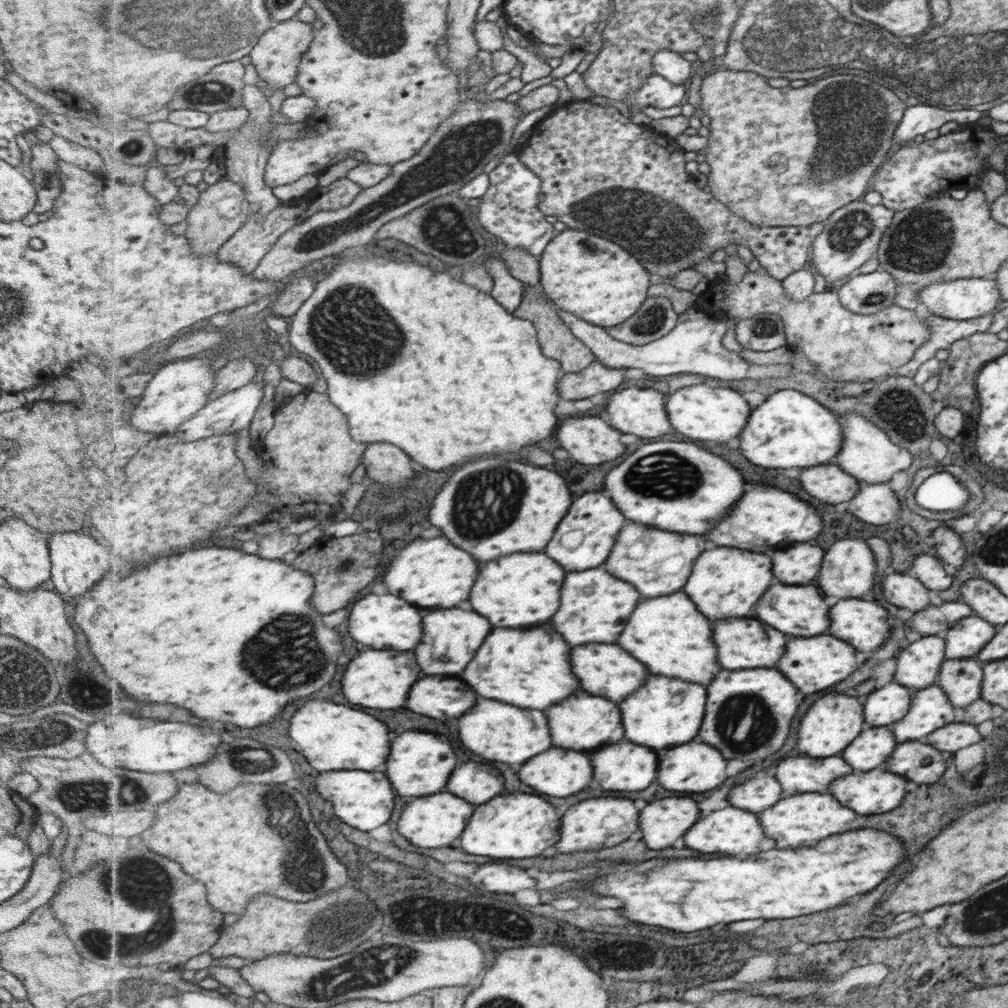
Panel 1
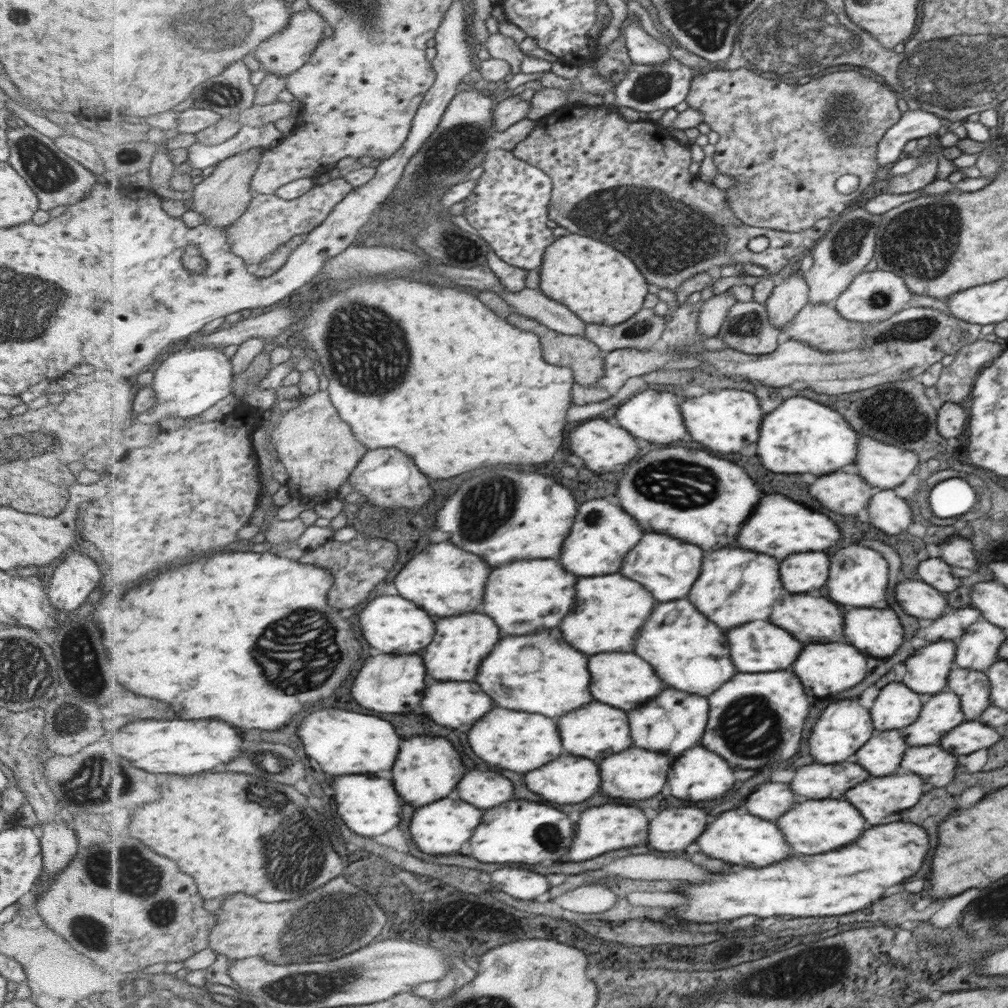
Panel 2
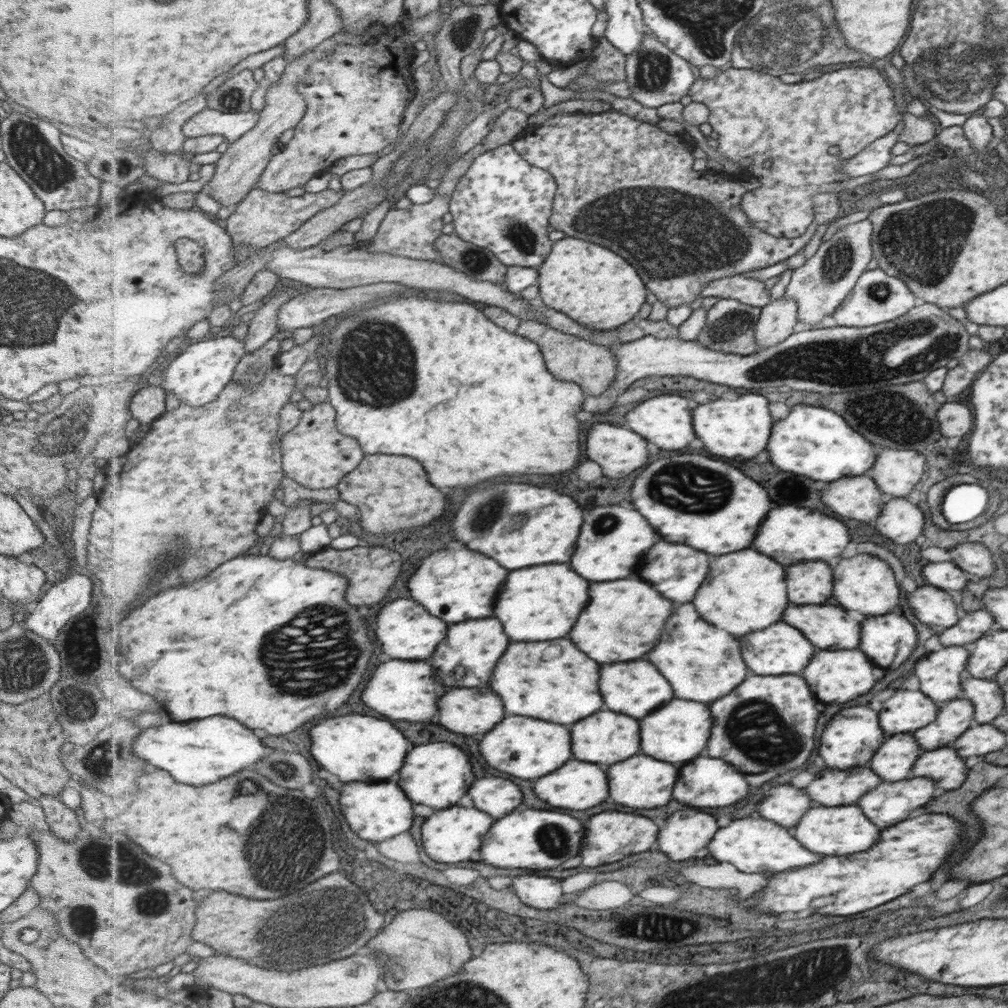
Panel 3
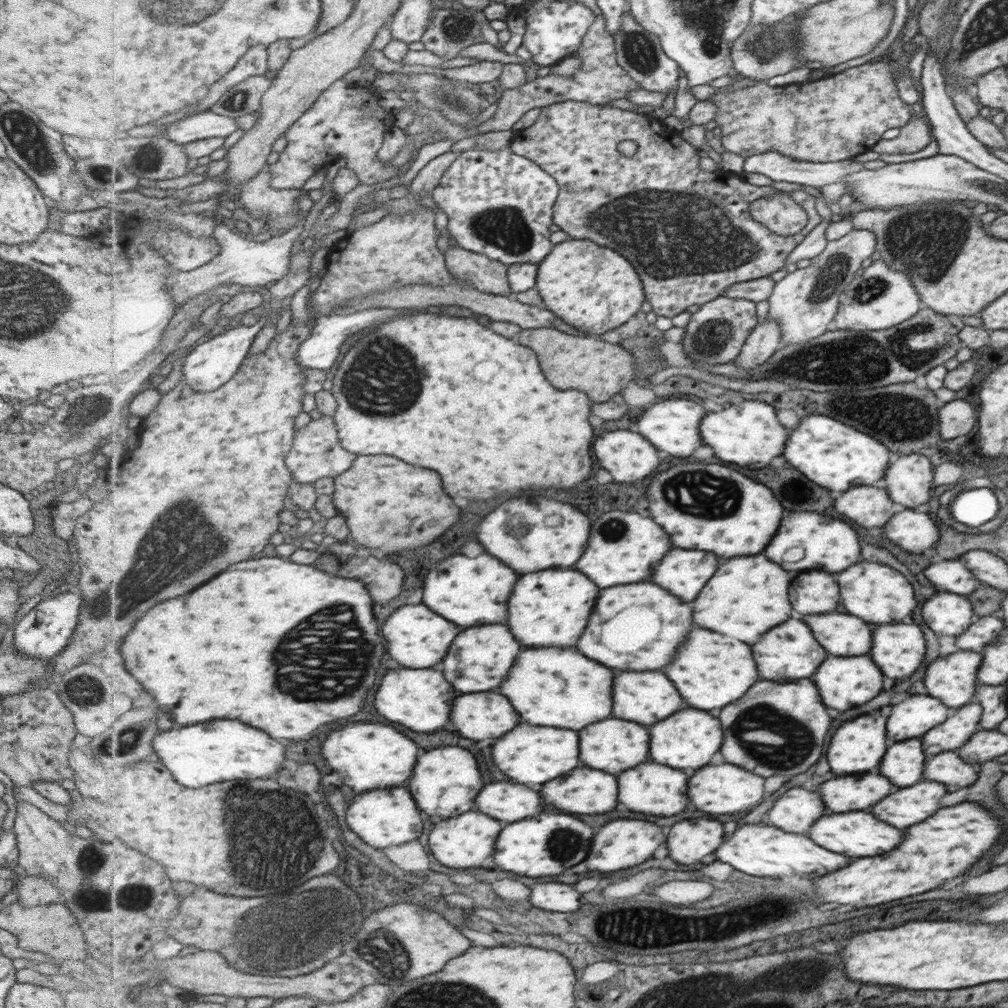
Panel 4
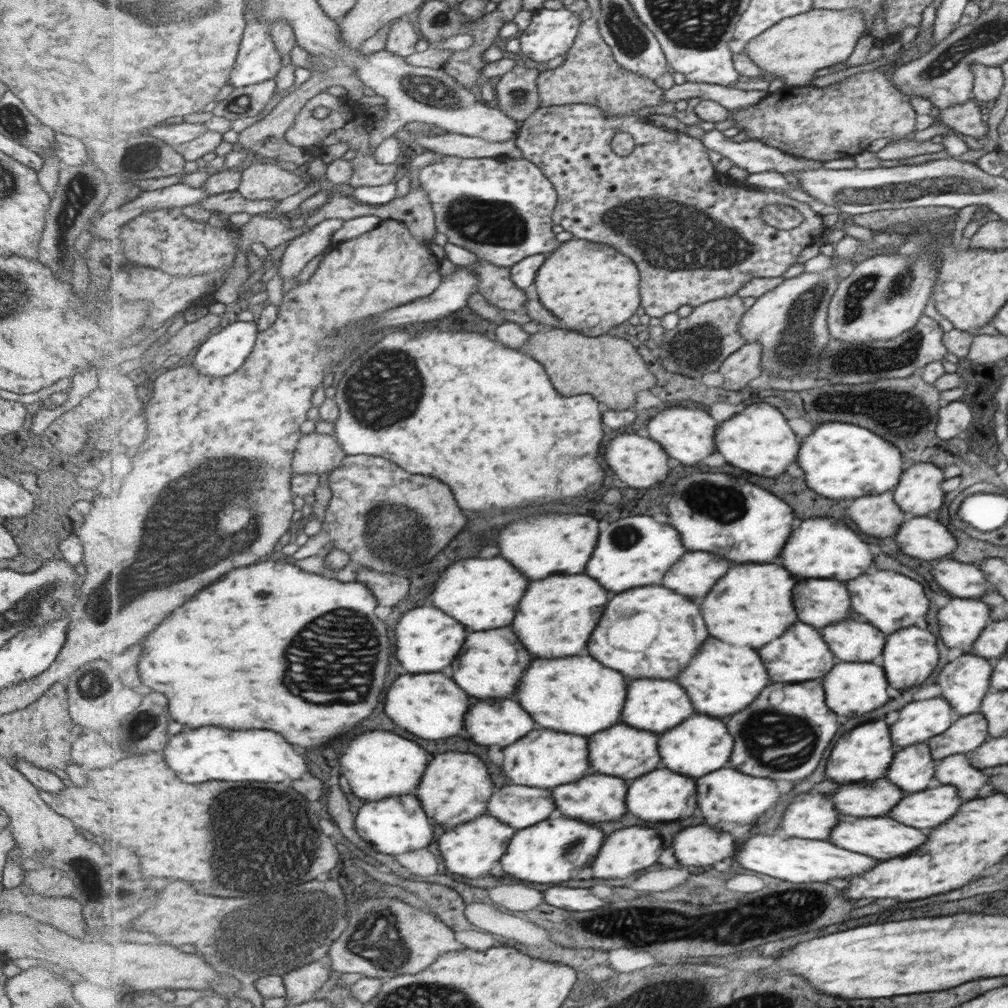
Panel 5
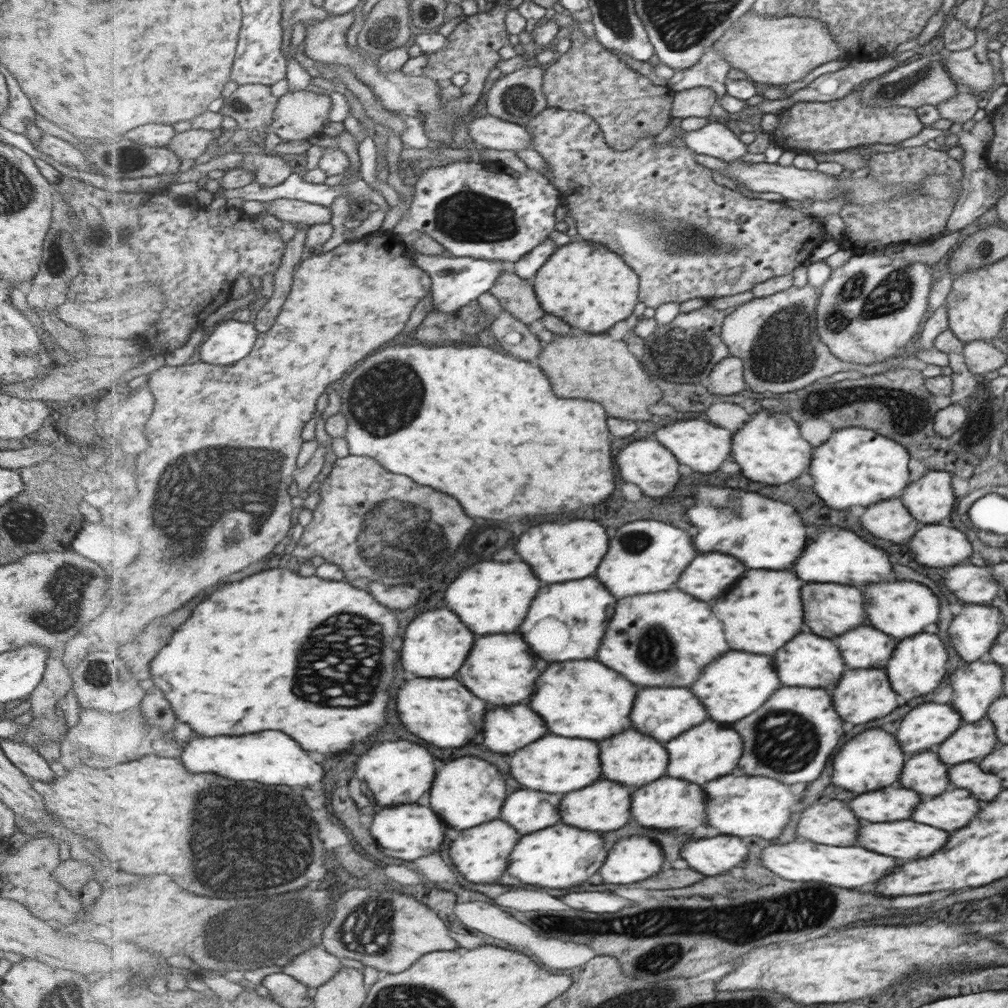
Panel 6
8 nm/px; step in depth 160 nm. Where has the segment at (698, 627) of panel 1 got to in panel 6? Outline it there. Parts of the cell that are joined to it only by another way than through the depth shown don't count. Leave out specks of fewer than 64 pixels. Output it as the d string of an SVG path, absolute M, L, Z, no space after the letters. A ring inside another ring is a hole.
M733 650L731 654L725 654L723 658L711 662L691 690L701 698L701 702L705 702L705 708L713 720L737 722L757 712L777 688L779 682L773 672L773 658Z

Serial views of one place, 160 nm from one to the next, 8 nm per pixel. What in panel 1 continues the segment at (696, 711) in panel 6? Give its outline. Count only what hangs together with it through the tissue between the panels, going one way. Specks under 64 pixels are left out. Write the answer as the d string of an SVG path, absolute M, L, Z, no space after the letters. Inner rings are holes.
M587 644L573 648L573 672L579 676L587 692L609 698L613 702L623 702L635 694L651 674L643 662L633 658L617 644Z

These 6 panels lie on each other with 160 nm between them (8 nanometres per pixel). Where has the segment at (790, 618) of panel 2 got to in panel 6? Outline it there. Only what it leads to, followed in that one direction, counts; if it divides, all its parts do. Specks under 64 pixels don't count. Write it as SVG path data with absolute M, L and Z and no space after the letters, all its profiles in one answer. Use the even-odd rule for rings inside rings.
M859 626L857 630L849 630L849 634L835 638L847 668L885 668L896 648L895 640L871 626Z

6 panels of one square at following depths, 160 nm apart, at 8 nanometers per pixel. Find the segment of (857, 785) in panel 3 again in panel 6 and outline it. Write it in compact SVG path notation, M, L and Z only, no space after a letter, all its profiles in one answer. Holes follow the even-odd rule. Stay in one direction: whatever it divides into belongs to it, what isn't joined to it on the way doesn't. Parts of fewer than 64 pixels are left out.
M885 788L873 790L867 794L859 794L849 802L849 808L857 818L869 822L893 822L907 820L921 798L913 790L905 788Z

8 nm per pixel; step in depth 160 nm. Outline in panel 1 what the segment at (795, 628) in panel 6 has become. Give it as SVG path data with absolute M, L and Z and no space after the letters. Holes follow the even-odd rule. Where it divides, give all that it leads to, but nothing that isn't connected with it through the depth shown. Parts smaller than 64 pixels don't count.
M721 546L715 550L707 550L705 554L701 554L701 558L697 558L693 578L689 578L689 586L685 586L685 592L693 598L693 602L697 602L699 610L711 620L743 618L751 616L761 596L771 588L771 582L773 582L773 562L769 556Z

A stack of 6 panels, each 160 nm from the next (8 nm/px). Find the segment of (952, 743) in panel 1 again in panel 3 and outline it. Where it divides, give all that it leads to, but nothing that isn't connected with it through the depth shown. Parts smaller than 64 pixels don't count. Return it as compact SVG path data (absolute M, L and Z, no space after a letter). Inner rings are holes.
M987 723L973 724L960 736L951 748L956 750L961 758L986 755L987 752L999 750L1006 745L1006 734Z

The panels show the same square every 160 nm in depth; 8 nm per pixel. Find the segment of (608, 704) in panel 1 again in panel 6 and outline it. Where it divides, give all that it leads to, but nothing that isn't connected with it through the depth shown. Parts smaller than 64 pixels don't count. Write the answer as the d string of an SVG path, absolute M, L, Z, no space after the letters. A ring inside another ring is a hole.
M627 730L627 732L619 734L617 738L601 742L599 746L601 746L601 760L605 766L605 778L609 778L609 780L621 782L625 786L641 788L667 774L669 752L661 742L657 742L651 736L645 736L635 730Z

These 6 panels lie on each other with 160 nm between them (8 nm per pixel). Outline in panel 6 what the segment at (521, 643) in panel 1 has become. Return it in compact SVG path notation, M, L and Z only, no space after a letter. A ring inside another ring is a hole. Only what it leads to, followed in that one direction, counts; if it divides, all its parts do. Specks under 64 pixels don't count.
M597 660L551 664L537 682L531 708L537 710L553 734L567 738L607 740L631 728L631 712L639 688L623 674L607 668Z

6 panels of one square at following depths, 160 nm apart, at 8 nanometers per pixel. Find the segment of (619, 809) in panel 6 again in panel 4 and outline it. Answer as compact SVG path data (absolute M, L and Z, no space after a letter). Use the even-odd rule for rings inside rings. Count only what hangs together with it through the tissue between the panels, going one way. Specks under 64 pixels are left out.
M577 768L573 770L573 774L565 778L547 782L543 788L543 798L545 802L573 814L607 814L615 810L619 804L619 786L613 774L607 774L603 770L593 770L593 768Z

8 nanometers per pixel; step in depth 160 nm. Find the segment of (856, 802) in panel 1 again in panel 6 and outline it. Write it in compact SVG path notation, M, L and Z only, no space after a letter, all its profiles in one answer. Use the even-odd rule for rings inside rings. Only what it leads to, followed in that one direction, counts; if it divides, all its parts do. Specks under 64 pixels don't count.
M955 788L951 792L939 794L935 798L923 800L921 806L913 812L913 822L925 822L929 826L937 826L941 830L957 830L969 824L979 810L979 802L963 788Z

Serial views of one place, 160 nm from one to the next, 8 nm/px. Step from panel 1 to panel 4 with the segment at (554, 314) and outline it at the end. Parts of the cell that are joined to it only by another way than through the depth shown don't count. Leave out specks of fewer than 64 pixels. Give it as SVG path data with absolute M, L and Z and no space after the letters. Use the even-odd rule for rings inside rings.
M554 328L522 329L517 339L536 351L540 365L553 386L557 386L559 390L585 390L595 402L611 401L611 398L626 389L627 382L634 376L634 371L630 367L634 357L619 342L609 343L591 335L573 336Z

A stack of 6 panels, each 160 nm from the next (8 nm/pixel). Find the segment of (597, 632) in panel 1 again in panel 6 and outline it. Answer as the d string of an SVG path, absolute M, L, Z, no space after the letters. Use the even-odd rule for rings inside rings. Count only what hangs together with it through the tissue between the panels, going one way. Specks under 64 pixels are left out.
M673 588L659 594L621 598L605 636L605 646L601 646L597 658L625 674L633 684L687 688L699 680L707 664L729 650L731 648L713 606Z

